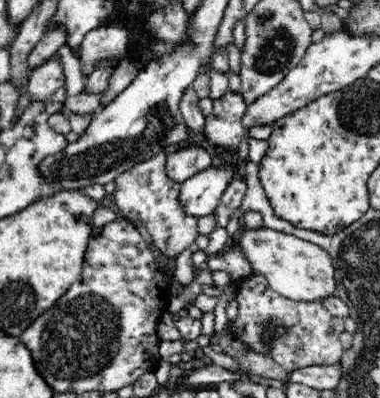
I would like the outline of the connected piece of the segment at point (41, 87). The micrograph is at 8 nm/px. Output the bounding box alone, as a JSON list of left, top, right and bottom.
[26,56,65,102]

